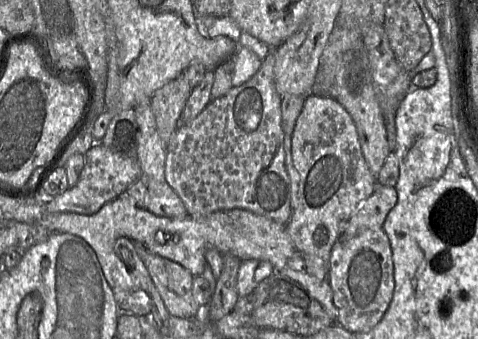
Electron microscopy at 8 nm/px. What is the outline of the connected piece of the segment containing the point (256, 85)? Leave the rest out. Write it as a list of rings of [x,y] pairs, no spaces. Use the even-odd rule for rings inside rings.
[[[270,49],[259,71],[244,84],[212,100],[190,123],[181,125],[165,147],[165,178],[183,201],[188,215],[201,219],[231,209],[244,209],[287,225],[291,215],[290,179],[285,166],[281,97],[274,80],[275,53]]]

